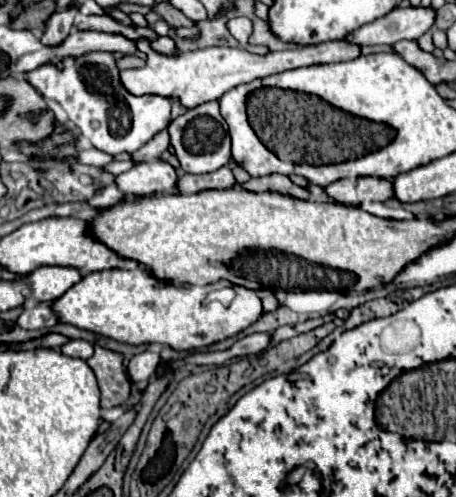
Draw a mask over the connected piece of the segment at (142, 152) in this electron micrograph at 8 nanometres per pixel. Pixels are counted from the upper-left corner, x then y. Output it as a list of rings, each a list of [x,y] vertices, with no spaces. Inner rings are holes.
[[[164,130],[162,134],[156,134],[146,146],[142,146],[140,150],[136,150],[132,154],[132,162],[134,164],[142,164],[142,162],[150,162],[150,160],[158,160],[160,154],[168,148],[170,144],[170,138],[168,138],[168,132]]]

